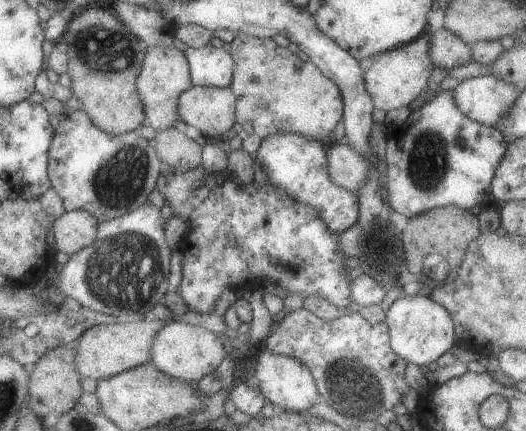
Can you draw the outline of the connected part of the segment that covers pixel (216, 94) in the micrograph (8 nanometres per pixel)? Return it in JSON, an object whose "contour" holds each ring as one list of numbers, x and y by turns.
{"contour":[[195,85,181,96,181,120,205,136,224,140,237,122,237,100,231,87]]}

